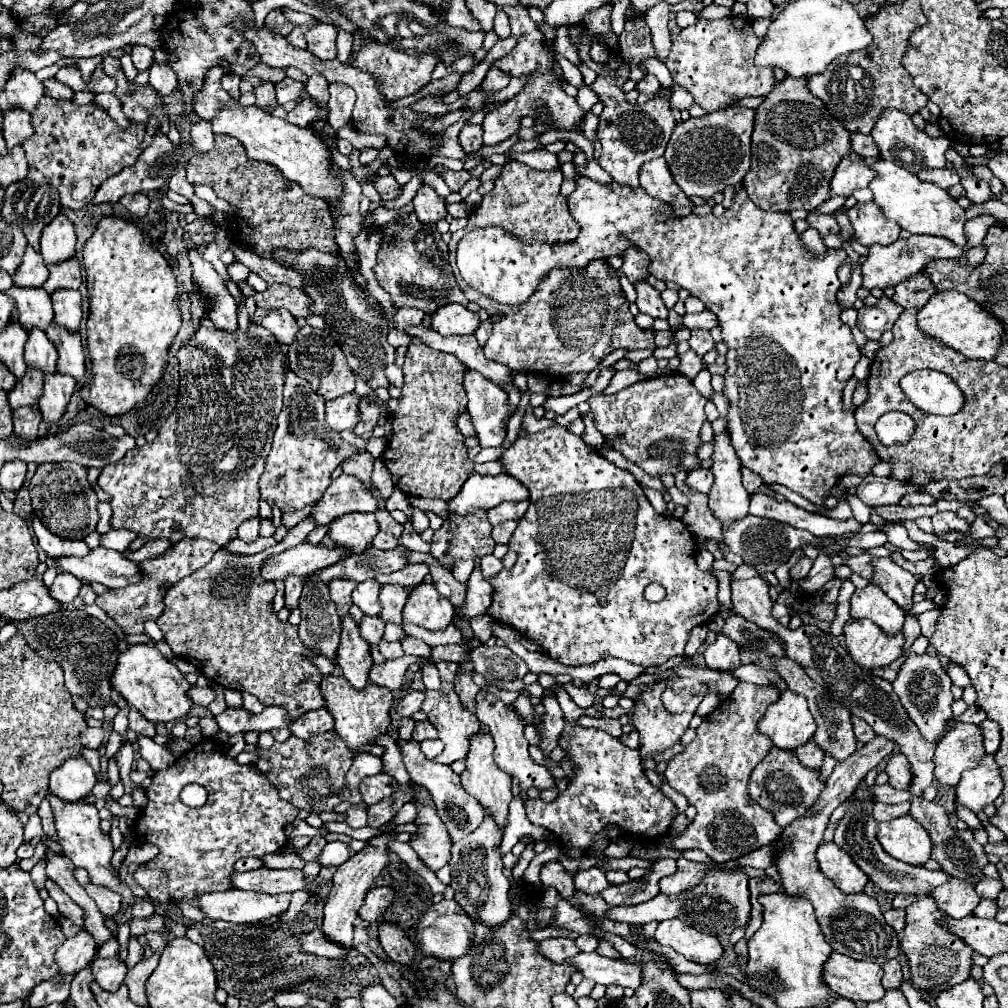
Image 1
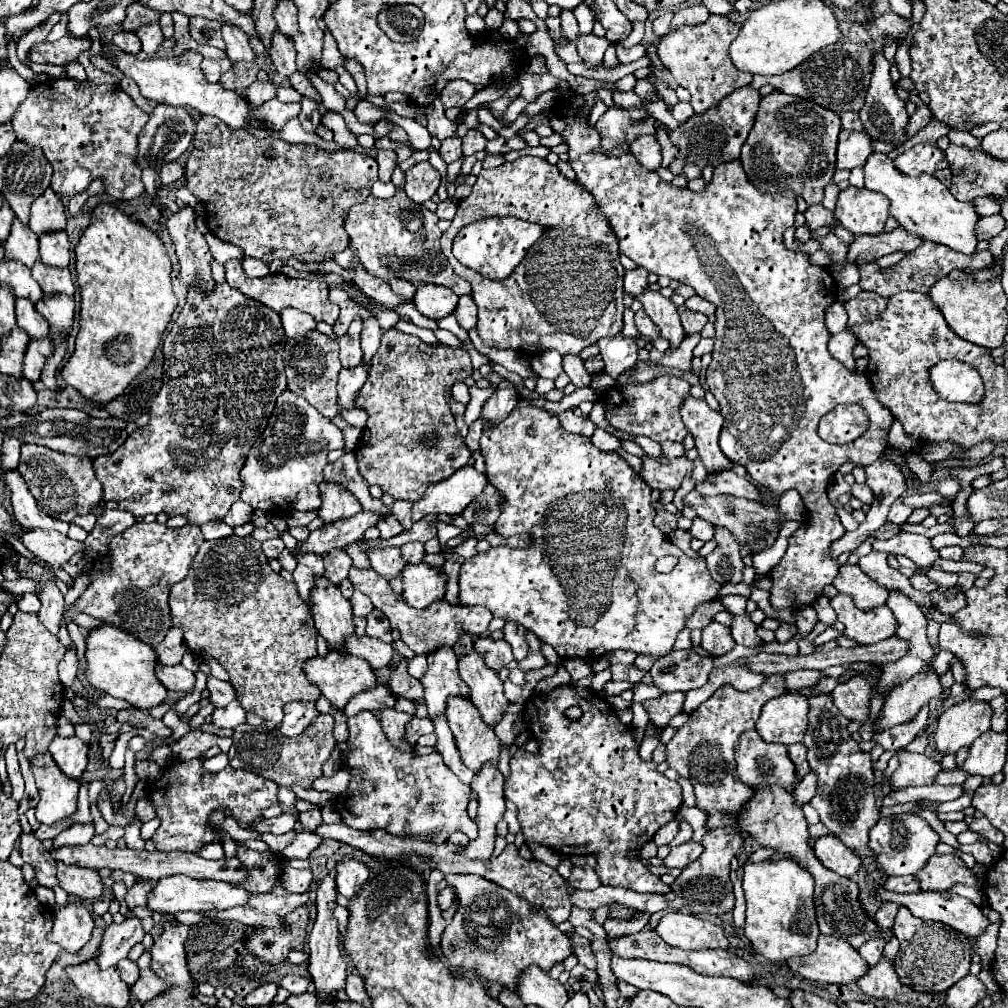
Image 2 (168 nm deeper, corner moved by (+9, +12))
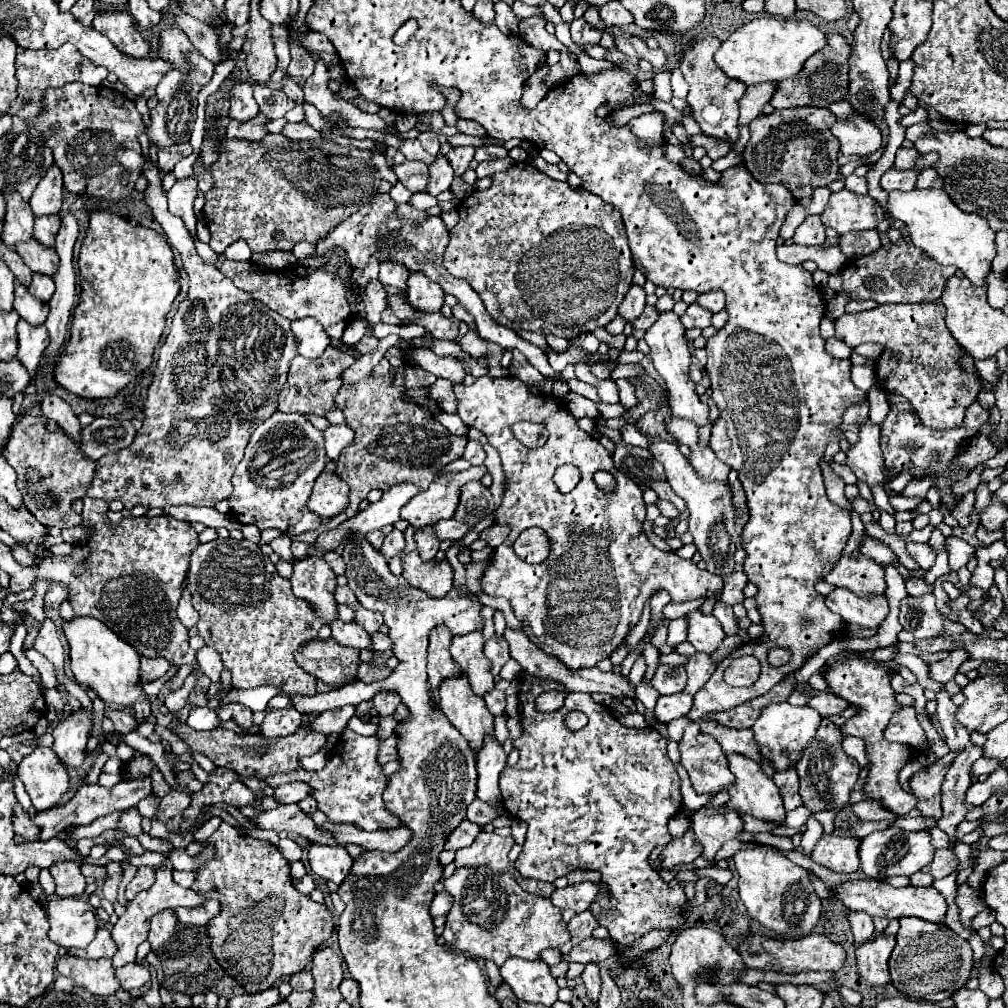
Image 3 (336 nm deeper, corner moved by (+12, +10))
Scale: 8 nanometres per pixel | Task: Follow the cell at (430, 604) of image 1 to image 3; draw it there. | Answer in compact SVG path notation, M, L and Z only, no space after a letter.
M418 549L404 553L404 577L412 587L424 589L432 597L444 597L452 589L454 569L446 559L424 561Z

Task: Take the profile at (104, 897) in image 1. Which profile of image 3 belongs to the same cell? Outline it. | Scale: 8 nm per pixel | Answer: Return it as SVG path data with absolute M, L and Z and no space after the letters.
M58 861L50 865L52 879L56 883L58 897L80 897L86 887L86 879L80 873L80 865L74 861Z

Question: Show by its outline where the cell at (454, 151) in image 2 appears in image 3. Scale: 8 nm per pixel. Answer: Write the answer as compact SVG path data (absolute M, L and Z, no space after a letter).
M438 155L436 165L430 167L430 183L428 183L426 193L430 193L430 195L436 197L436 195L440 195L442 191L448 191L452 179L454 179L452 167L448 165L448 161L444 161L444 155Z

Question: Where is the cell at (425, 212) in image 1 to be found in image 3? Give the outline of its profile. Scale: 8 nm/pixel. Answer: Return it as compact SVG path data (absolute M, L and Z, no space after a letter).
M404 161L402 165L394 165L392 169L398 181L410 191L424 191L428 185L428 165L422 161Z

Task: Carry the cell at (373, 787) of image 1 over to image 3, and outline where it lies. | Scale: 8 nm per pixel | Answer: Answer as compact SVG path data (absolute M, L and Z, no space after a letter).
M290 783L290 785L280 785L280 787L276 787L272 797L274 797L280 805L288 805L288 803L298 803L298 801L304 799L306 795L310 795L306 785Z

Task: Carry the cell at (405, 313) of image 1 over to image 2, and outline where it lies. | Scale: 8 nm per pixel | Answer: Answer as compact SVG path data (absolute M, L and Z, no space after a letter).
M391 279L389 285L391 285L391 289L393 289L395 295L399 295L399 297L403 297L403 299L407 299L407 301L413 301L415 291L417 291L415 285L411 285L411 283L403 281L403 279Z

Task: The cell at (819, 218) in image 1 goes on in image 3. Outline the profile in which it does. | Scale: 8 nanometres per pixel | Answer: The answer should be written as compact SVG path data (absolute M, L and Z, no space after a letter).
M810 215L794 233L796 245L822 245L824 239L824 225L818 215Z

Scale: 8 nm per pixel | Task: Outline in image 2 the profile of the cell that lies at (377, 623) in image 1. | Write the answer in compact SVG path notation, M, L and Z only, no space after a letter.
M355 591L349 601L351 601L355 617L367 617L373 611L373 603L369 601L369 597L363 595L363 593L359 593L359 591Z

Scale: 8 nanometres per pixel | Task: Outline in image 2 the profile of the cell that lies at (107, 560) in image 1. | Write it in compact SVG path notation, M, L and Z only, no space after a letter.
M25 531L23 545L53 569L61 569L77 553L85 553L85 543L73 541L57 531Z

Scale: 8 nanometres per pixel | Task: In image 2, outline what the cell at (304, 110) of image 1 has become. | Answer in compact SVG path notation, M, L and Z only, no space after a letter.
M271 99L267 103L263 103L261 107L255 109L255 115L259 115L259 119L267 119L267 123L271 123L271 127L285 127L285 123L293 117L297 117L301 111L299 103L281 103L277 99Z

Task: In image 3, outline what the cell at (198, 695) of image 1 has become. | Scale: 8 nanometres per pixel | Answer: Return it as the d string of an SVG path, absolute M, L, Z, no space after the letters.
M140 657L140 679L146 683L146 681L156 681L160 677L166 675L166 671L170 669L170 663L164 661L162 657L154 657L154 659L148 659L148 657Z

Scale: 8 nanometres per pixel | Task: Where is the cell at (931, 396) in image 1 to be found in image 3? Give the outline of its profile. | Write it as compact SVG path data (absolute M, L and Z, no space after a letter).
M890 393L888 395L888 403L890 403L890 411L882 423L882 455L884 455L884 471L888 473L888 479L896 477L898 473L910 473L914 479L924 479L924 477L938 477L934 481L934 487L938 489L940 495L940 503L948 509L954 511L956 505L962 501L962 497L956 497L952 493L952 487L966 479L970 469L968 467L956 467L950 465L952 459L958 457L958 451L962 447L962 443L966 443L968 439L972 439L982 425L988 421L990 413L984 407L978 407L976 403L972 403L966 409L966 417L964 417L964 425L958 429L930 429L924 427L916 415L916 411L912 409L910 401L906 401L906 397L898 395L898 393Z

